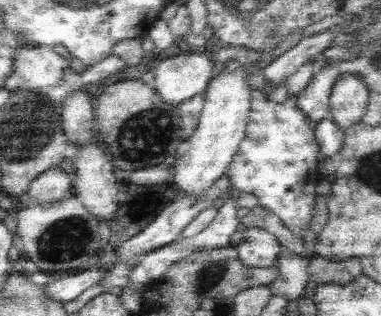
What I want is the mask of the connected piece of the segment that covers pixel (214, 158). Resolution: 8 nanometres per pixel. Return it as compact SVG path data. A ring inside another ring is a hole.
M233 44L220 48L212 56L214 60L223 61L226 68L206 87L207 93L204 95L204 105L197 129L186 142L180 144L180 155L172 167L172 176L175 180L173 189L182 197L190 199L203 197L228 171L238 146L243 141L249 121L251 85L247 84L245 77L251 71L245 71L243 67L247 63L255 63L259 56L259 52Z

